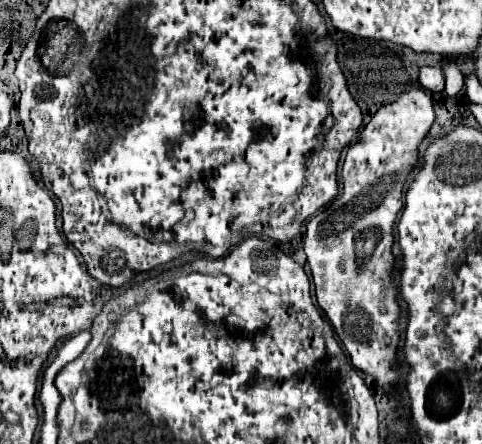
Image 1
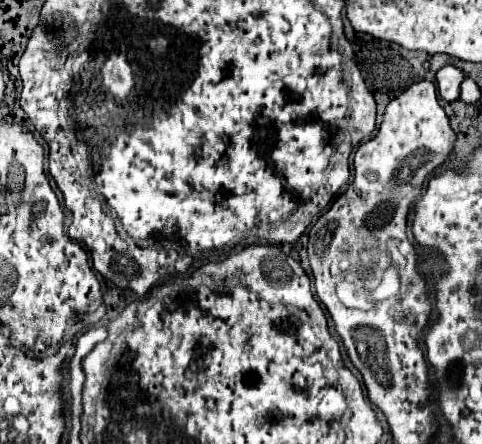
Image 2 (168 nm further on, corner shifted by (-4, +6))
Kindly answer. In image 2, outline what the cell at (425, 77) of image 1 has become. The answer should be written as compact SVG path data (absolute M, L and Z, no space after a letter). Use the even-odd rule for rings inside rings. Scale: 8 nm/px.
M447 64L437 72L437 88L443 100L455 102L459 98L459 82L465 78L463 70Z

